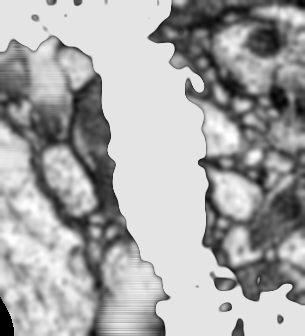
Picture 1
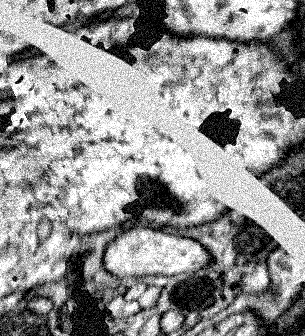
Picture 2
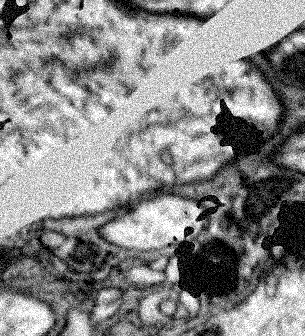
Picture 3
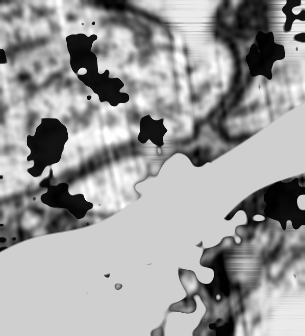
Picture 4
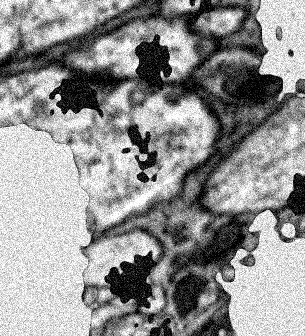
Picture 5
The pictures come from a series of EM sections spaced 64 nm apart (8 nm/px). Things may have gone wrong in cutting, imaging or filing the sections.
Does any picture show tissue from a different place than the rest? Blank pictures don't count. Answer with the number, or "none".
1

